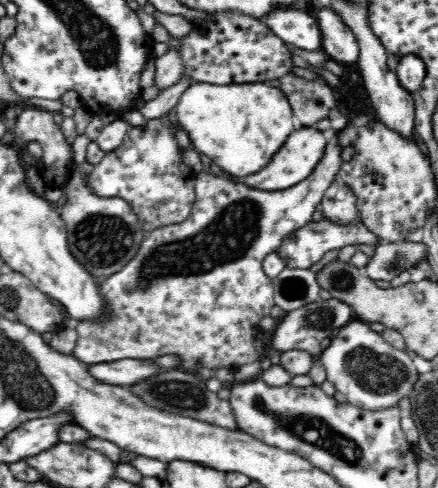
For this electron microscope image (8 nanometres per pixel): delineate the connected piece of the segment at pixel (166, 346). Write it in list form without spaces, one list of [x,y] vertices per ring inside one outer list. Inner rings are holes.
[[[332,130],[328,134],[327,147],[325,148],[324,154],[310,176],[301,180],[299,184],[284,190],[267,192],[267,190],[251,188],[246,184],[241,184],[240,181],[232,181],[232,179],[222,177],[222,175],[216,175],[216,173],[208,173],[208,171],[201,171],[196,174],[194,183],[196,200],[192,213],[188,216],[188,220],[180,222],[180,224],[172,224],[162,228],[156,228],[152,232],[147,232],[142,244],[140,244],[138,253],[124,266],[124,269],[111,274],[107,279],[98,284],[100,285],[100,295],[106,301],[108,312],[104,316],[100,316],[96,323],[90,323],[88,321],[76,322],[76,325],[73,327],[77,331],[78,339],[72,355],[85,364],[100,364],[100,362],[112,362],[127,358],[151,360],[158,358],[158,356],[174,354],[182,360],[182,364],[178,368],[188,372],[196,372],[197,364],[202,364],[214,371],[224,367],[235,371],[240,366],[256,362],[258,360],[258,352],[254,347],[254,342],[260,332],[260,320],[264,316],[268,316],[270,310],[275,305],[272,281],[264,273],[264,268],[262,267],[263,261],[266,259],[266,256],[277,253],[281,242],[289,238],[294,231],[312,222],[312,215],[320,208],[324,194],[334,183],[336,174],[340,172],[340,166],[342,166],[342,145],[338,143],[338,131]]]

